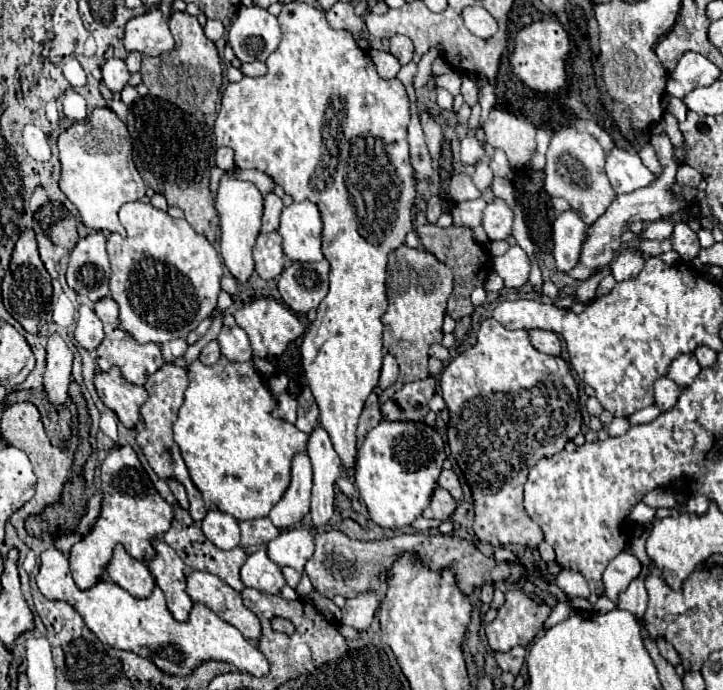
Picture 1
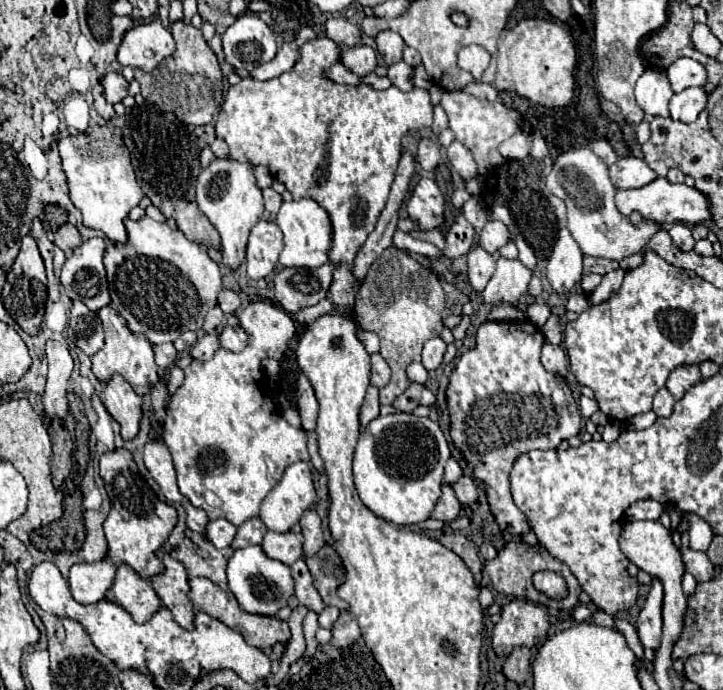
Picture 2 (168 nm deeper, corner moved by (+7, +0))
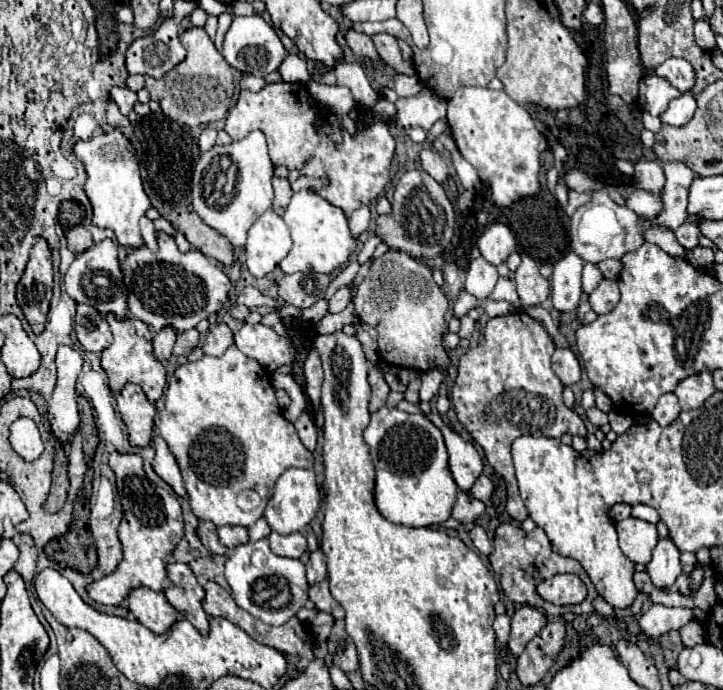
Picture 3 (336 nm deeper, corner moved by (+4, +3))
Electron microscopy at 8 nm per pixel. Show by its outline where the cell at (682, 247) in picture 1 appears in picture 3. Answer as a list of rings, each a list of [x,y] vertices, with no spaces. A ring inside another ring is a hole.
[[[686,221],[682,223],[676,231],[676,239],[684,249],[694,249],[698,245],[698,237],[700,237],[700,229],[696,221]]]

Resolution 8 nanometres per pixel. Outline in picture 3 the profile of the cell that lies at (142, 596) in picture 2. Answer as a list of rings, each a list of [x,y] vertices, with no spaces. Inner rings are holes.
[[[134,587],[126,597],[130,613],[154,633],[164,633],[178,617],[162,591]]]

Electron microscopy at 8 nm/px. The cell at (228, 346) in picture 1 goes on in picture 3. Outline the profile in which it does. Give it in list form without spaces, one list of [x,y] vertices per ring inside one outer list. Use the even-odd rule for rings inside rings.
[[[244,323],[242,329],[234,333],[234,343],[244,355],[256,359],[270,373],[274,373],[278,367],[286,363],[292,363],[288,343],[274,329],[262,323],[258,325]]]

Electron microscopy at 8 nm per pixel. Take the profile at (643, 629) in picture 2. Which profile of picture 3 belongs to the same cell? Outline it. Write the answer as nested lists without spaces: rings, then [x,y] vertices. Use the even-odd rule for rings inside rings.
[[[670,539],[658,541],[652,553],[652,561],[646,565],[646,571],[650,573],[650,579],[658,589],[674,585],[674,581],[682,573],[682,567],[680,567],[680,551]]]

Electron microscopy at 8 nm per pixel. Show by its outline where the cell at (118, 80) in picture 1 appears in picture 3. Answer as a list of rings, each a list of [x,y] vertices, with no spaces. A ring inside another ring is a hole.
[[[114,87],[114,89],[110,91],[110,97],[116,101],[118,109],[120,109],[124,115],[128,115],[128,113],[132,111],[134,103],[136,103],[136,93],[134,93],[130,87]]]

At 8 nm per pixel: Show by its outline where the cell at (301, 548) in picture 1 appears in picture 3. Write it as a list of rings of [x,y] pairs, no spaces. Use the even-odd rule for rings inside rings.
[[[272,531],[272,533],[268,535],[268,539],[270,539],[270,549],[272,549],[276,555],[282,555],[282,557],[298,559],[298,557],[308,549],[304,533],[280,535],[280,533]]]

